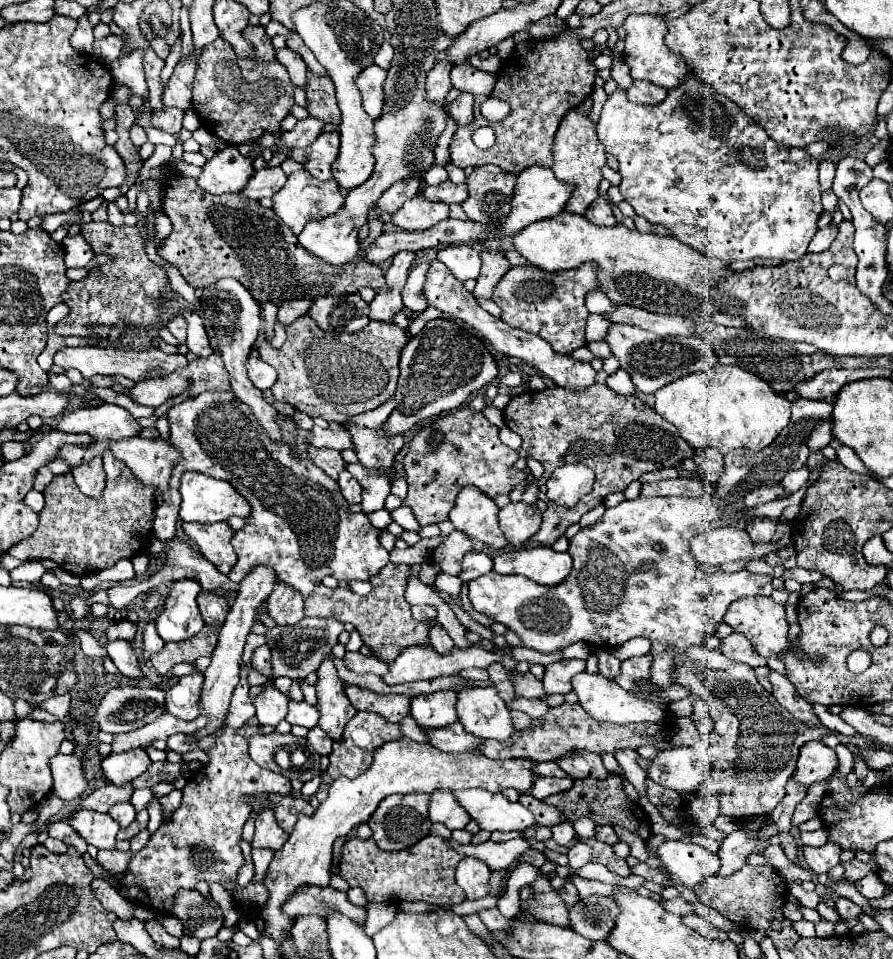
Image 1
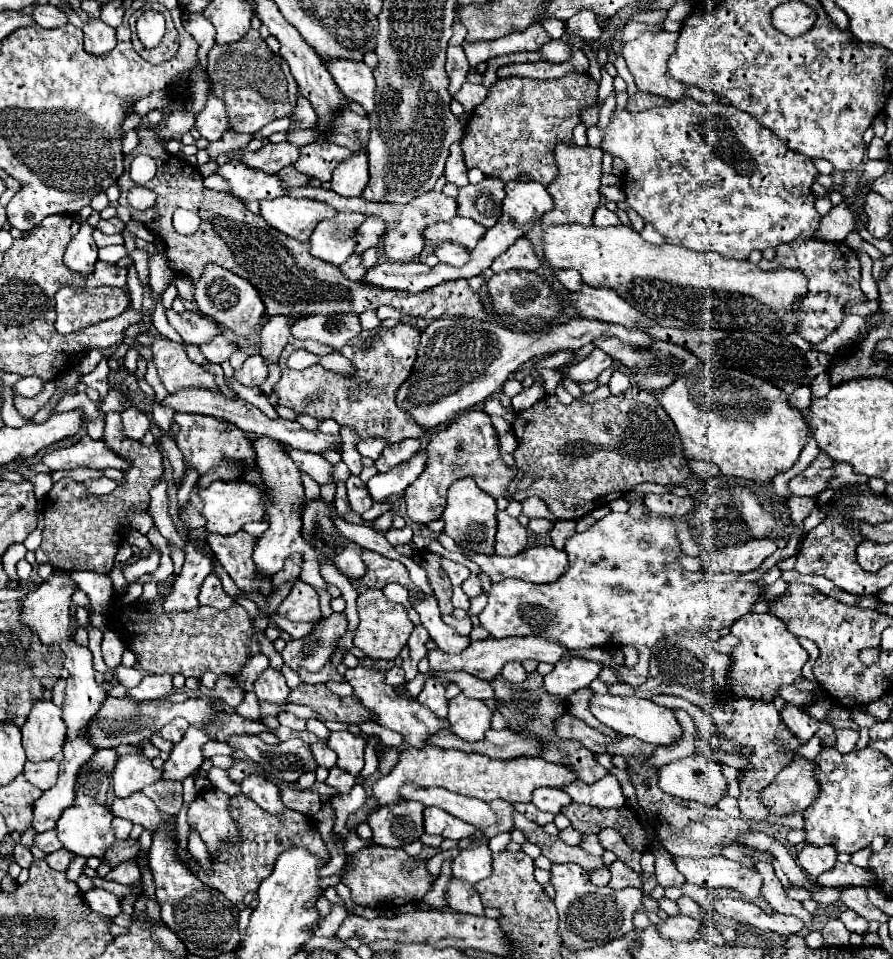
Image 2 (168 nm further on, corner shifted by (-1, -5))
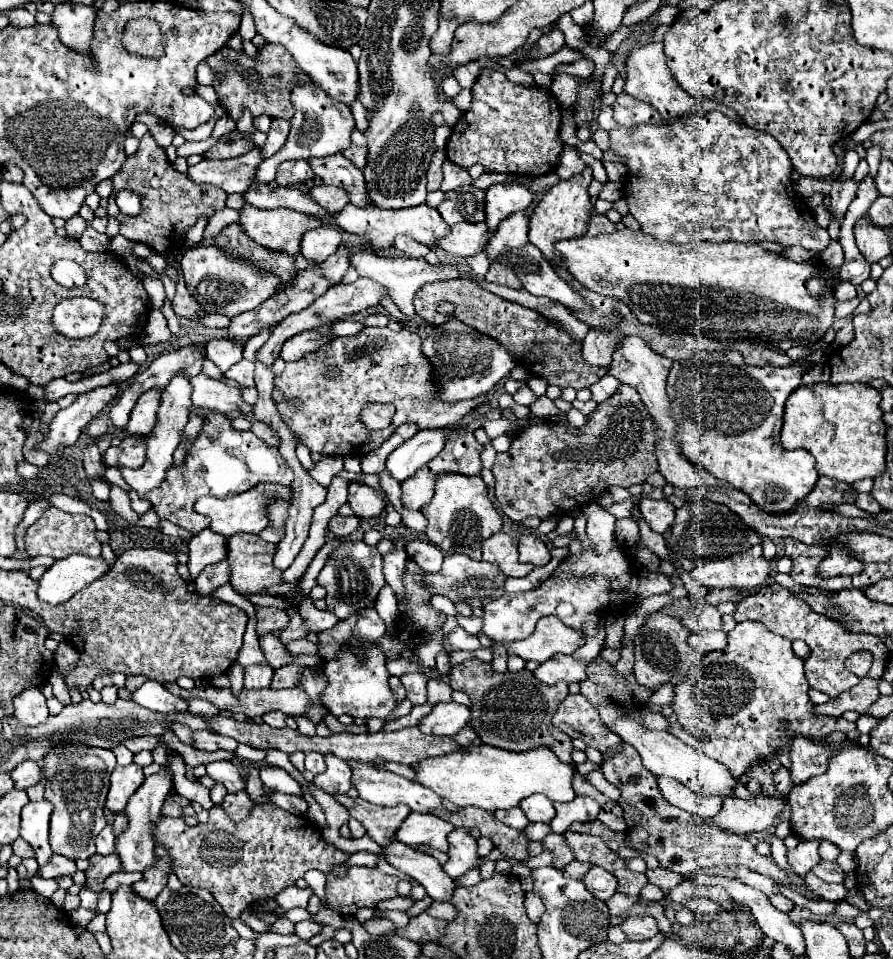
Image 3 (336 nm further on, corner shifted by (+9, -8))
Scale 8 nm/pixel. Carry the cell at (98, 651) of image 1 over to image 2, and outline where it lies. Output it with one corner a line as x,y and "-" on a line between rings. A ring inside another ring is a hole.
120,665
120,667
116,669
116,677
118,677
120,685
124,685
126,689
136,687
136,685
142,681
144,675
146,675
146,673
144,673
142,669
136,669
136,667
124,667
124,665

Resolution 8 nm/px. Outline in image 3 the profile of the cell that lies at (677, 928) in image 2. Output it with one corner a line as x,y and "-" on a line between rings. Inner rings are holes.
628,916
622,922
622,930
626,932
628,940
648,940
660,932
658,922
652,916

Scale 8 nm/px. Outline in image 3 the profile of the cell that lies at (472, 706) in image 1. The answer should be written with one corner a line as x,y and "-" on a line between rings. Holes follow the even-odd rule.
448,702
448,704
436,704
434,710
420,722
420,730
424,734
434,736
456,736
470,720
470,708

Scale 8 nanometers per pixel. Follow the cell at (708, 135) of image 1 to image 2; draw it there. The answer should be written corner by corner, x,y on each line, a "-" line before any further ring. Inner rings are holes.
682,99
666,107
638,113
622,109
612,113
610,125
604,131
602,149
624,159
626,175
622,179
622,189
626,193
626,205
636,209
646,223
652,223
666,243
692,251
716,251
724,257
746,259
754,249
778,247
800,235
814,239
820,227
822,217
814,209
816,197
810,189
818,173
814,163
806,155
788,149
770,129
736,107
726,105
724,113
716,105
700,105
692,99

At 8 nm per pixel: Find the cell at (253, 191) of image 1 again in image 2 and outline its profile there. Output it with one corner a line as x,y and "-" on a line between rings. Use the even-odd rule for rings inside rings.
290,165
290,167
284,167
280,173
280,179
288,185
288,187
298,187
298,185
308,185
310,181
312,181
312,177
310,175
304,175
304,173
300,173
294,165

